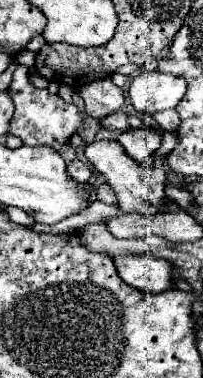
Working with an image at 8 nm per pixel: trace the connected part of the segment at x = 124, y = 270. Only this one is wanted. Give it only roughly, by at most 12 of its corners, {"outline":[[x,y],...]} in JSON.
{"outline":[[154,255],[114,259],[124,283],[144,293],[176,289],[172,265]]}

